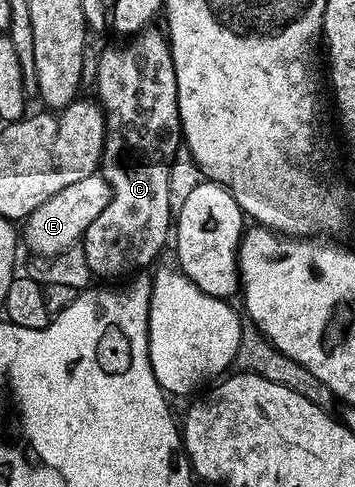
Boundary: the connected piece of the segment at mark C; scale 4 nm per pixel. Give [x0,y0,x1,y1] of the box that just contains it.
[80,27,183,279]

